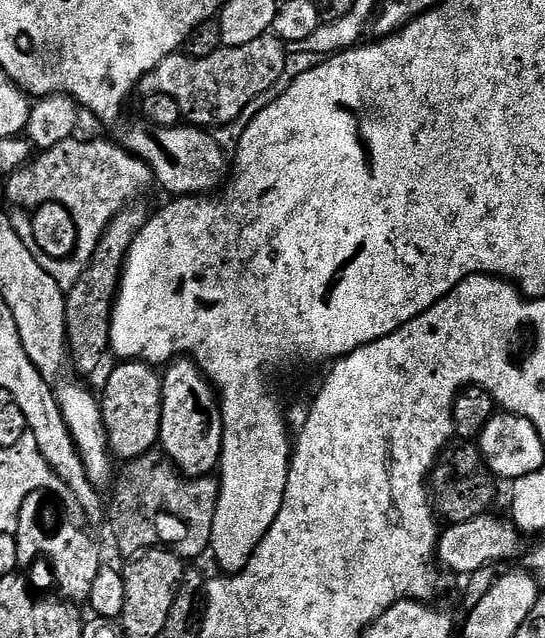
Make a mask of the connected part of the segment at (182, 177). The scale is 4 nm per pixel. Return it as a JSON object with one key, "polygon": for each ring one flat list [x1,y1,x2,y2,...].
{"polygon":[[138,121,123,131,121,146,136,155,151,169,154,182,164,187,171,197,195,197,207,193,223,171,223,151,212,132,198,126,152,127]]}

